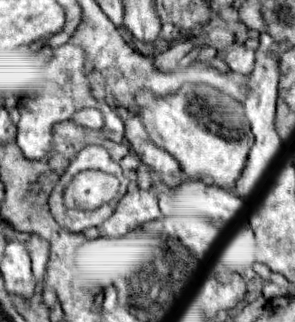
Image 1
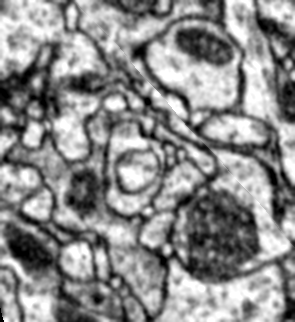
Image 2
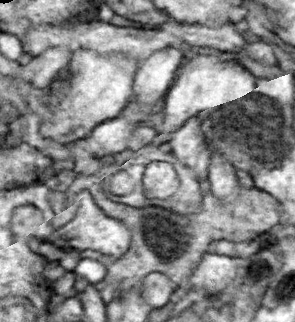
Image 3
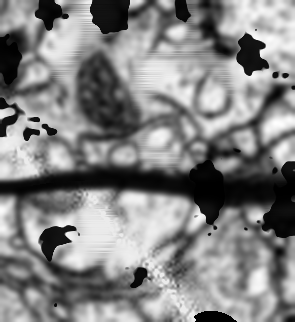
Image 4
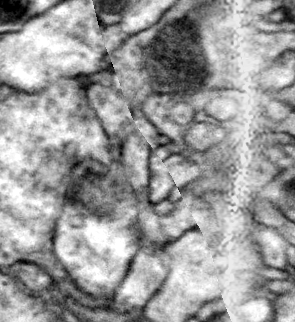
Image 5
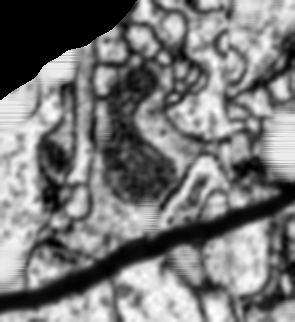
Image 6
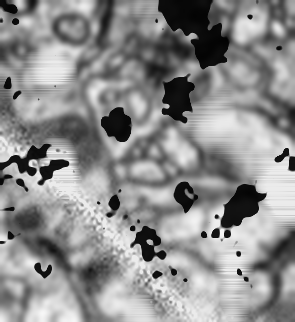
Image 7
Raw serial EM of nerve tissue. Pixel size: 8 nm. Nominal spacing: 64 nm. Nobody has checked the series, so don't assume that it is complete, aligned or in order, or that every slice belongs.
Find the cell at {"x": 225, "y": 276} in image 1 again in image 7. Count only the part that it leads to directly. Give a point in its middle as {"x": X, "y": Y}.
{"x": 258, "y": 288}

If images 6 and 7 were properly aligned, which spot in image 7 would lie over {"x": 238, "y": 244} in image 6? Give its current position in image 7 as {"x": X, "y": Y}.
{"x": 252, "y": 144}

